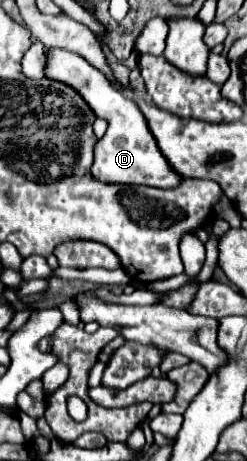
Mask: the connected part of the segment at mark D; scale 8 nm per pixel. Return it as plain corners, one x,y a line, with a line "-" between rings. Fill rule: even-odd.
52,49
48,51
46,61
46,77
68,83
70,87
76,87
84,99
88,99
88,105
92,111
96,111
98,117
104,117
108,121
106,135
96,145
96,159
92,165
92,175
104,183
132,183
132,185
150,185
150,187
162,187
162,189
174,189
178,187
184,177
176,173
166,157
162,155
146,117
136,107
136,103
126,97
122,91
118,91
96,67
92,67
84,57
70,53
66,49

